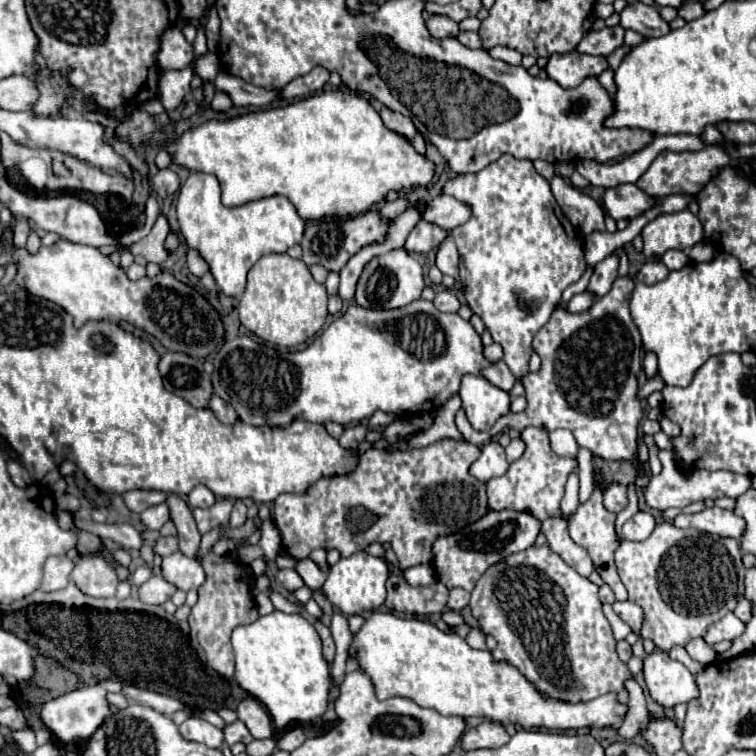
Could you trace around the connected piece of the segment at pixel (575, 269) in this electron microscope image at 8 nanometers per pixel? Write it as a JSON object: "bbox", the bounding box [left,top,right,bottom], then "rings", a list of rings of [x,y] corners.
{"bbox":[443,155,585,377],"rings":[[[501,155],[477,173],[465,173],[449,179],[443,185],[443,193],[461,199],[473,207],[471,219],[451,231],[461,257],[461,283],[463,295],[471,311],[477,311],[493,335],[493,341],[503,347],[503,361],[515,377],[527,375],[527,361],[531,355],[531,341],[535,333],[549,321],[553,309],[561,303],[565,287],[575,283],[585,271],[583,241],[575,227],[565,231],[563,221],[557,217],[549,181],[543,179],[531,161],[519,161],[511,155]]]}

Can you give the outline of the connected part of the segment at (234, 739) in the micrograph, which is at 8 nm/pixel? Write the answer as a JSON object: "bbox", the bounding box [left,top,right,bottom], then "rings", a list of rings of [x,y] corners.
{"bbox":[223,721,253,745],"rings":[[[235,721],[235,723],[227,725],[223,733],[225,733],[225,741],[229,745],[235,745],[235,743],[245,743],[247,745],[247,743],[253,741],[253,735],[249,733],[249,729],[241,721]]]}

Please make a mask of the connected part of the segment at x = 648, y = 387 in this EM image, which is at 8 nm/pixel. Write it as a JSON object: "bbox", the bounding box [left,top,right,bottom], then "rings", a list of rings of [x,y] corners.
{"bbox":[637,377,665,399],"rings":[[[661,377],[647,381],[647,383],[637,391],[637,399],[645,399],[649,393],[653,393],[653,391],[661,391],[663,385],[665,385],[665,383],[661,383]]]}

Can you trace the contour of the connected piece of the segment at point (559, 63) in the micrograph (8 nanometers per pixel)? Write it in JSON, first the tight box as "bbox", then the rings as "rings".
{"bbox":[545,51,609,89],"rings":[[[571,51],[569,55],[551,55],[545,71],[563,89],[571,89],[571,87],[577,87],[587,77],[601,75],[607,67],[609,65],[605,57],[581,55],[577,51]]]}

